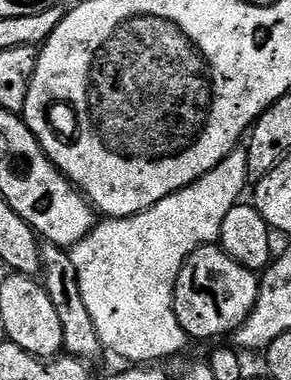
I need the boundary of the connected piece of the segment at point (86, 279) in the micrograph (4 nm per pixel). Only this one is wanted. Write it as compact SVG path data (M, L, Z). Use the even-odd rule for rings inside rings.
M237 148L235 150L232 150L230 152L230 156L226 156L226 160L222 160L220 164L216 168L210 168L210 172L206 172L206 176L202 176L198 180L194 180L194 184L190 184L186 188L182 188L178 192L174 192L170 196L166 196L166 200L158 200L158 204L154 204L150 208L146 208L142 212L138 212L134 216L130 216L129 218L109 218L105 217L103 220L97 221L97 224L95 228L92 229L92 231L89 232L89 234L82 239L80 243L77 244L77 246L71 247L70 253L73 258L75 271L77 273L78 278L78 285L81 288L82 292L82 299L83 303L86 304L86 309L88 312L90 312L90 317L92 321L94 322L94 328L97 329L97 334L100 337L101 344L103 346L103 349L107 351L109 354L117 354L120 358L125 358L125 363L128 364L160 364L163 363L163 358L172 358L175 356L175 354L180 354L183 352L184 349L187 348L188 345L190 345L190 339L188 334L185 332L185 330L182 328L182 324L178 324L178 316L176 315L176 285L178 284L178 276L182 272L182 268L186 264L186 260L188 257L191 256L191 254L198 249L199 246L211 246L213 244L219 243L220 241L220 233L222 232L222 220L226 220L226 216L228 213L230 213L230 208L234 208L243 198L240 198L244 194L244 189L247 188L249 182L250 186L250 175L248 172L248 151L244 148Z

